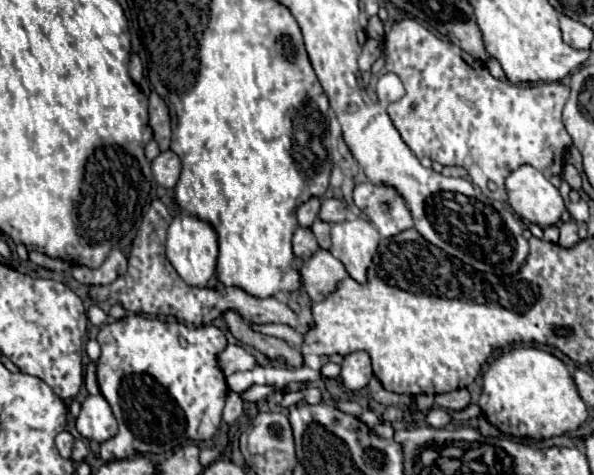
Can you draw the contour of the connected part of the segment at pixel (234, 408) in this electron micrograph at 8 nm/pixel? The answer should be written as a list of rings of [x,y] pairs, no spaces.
[[[233,391],[227,395],[227,403],[223,409],[223,421],[227,425],[233,425],[237,421],[237,417],[243,413],[243,401],[239,395],[235,395]]]

